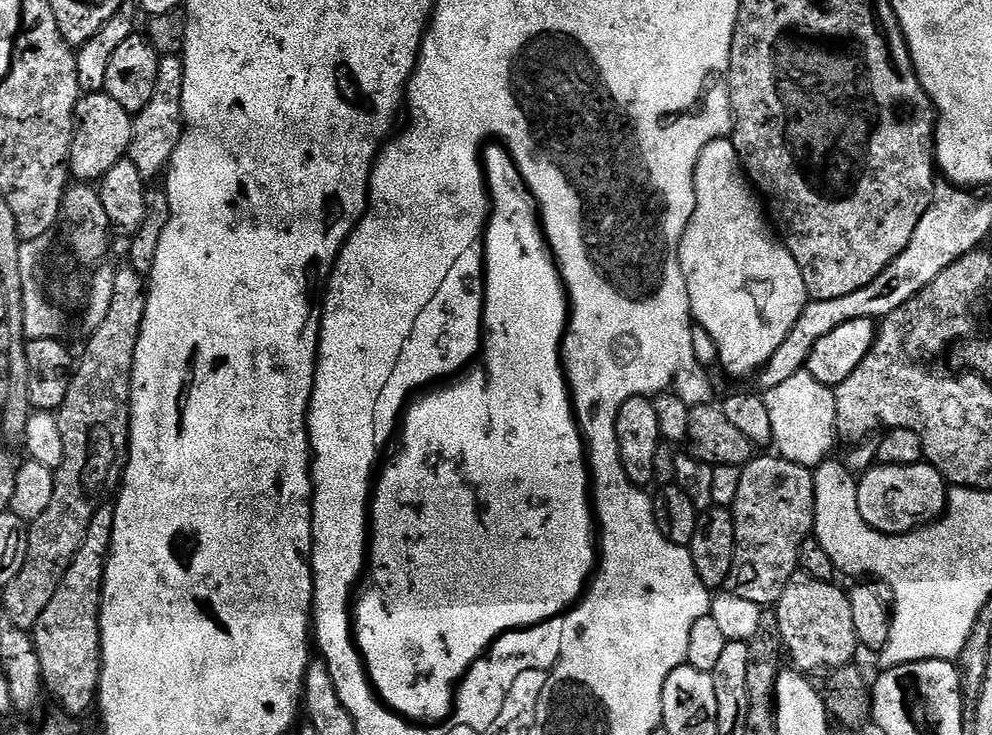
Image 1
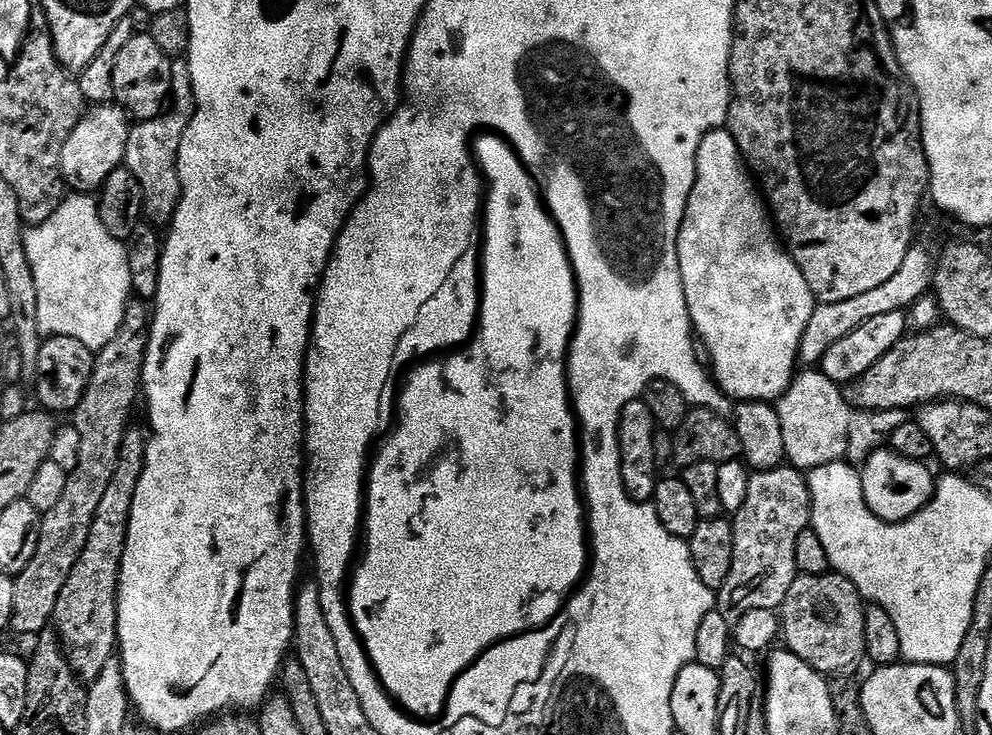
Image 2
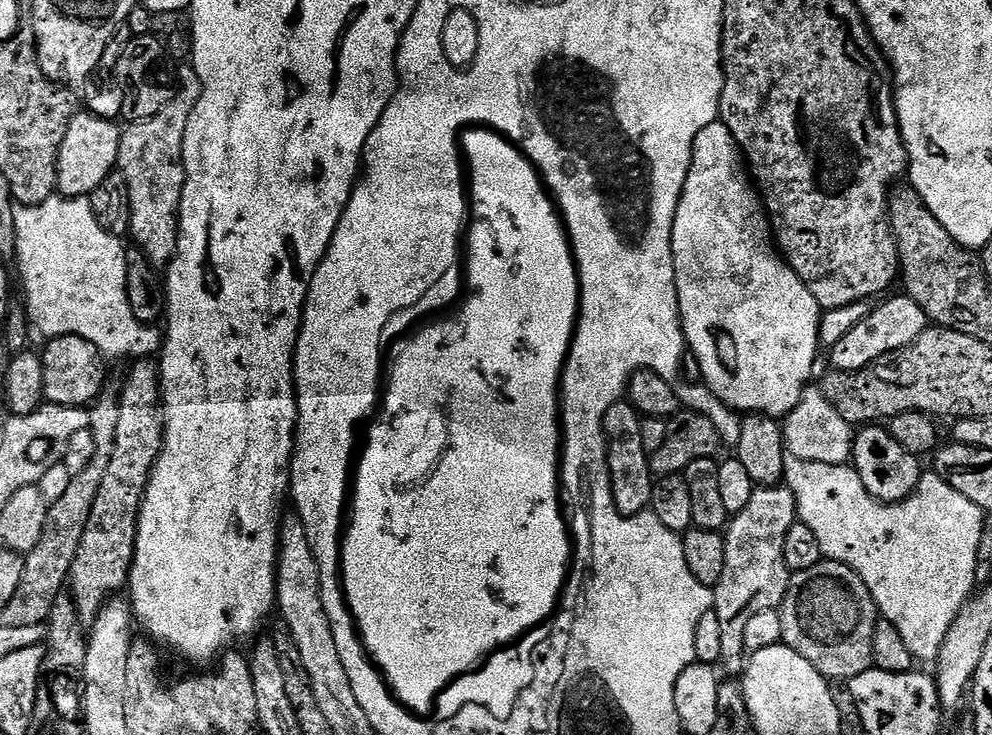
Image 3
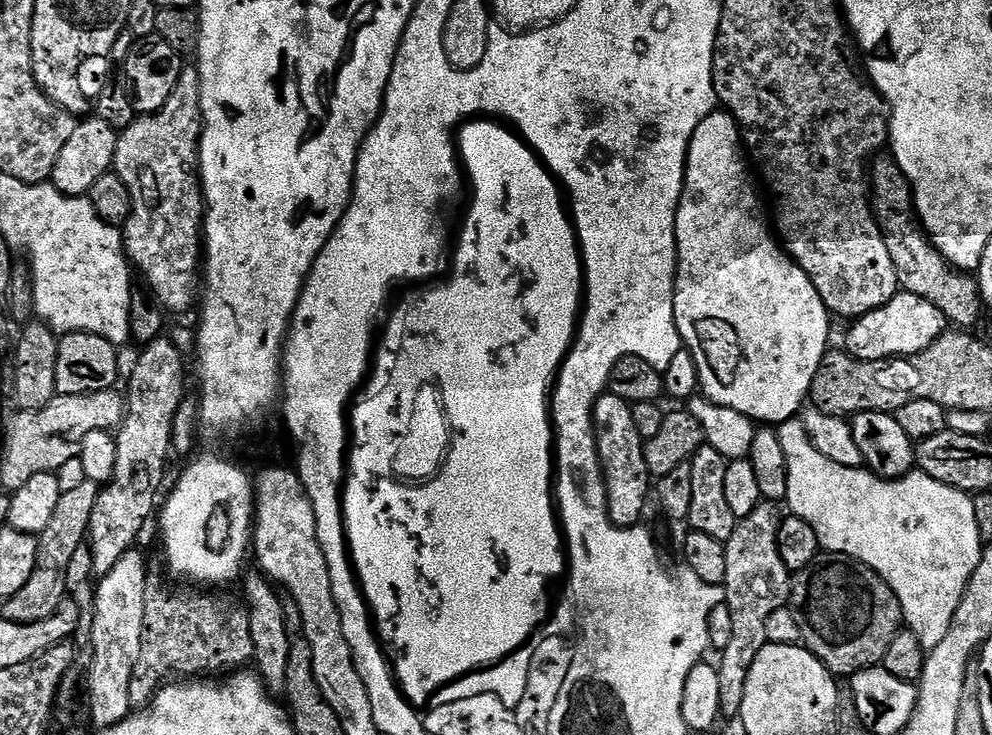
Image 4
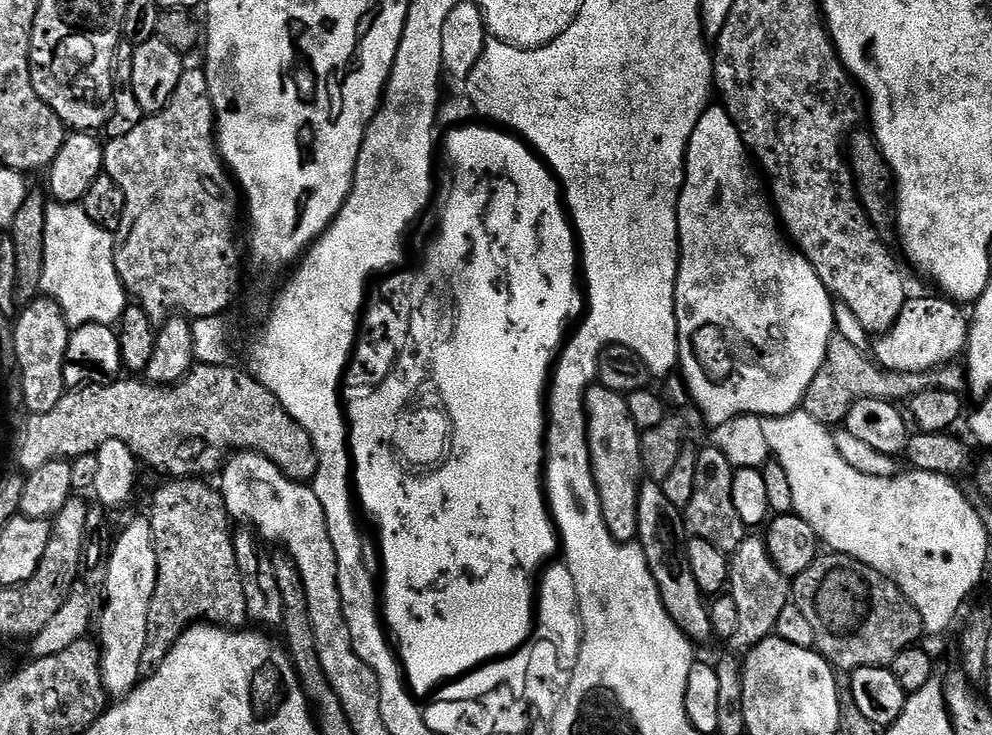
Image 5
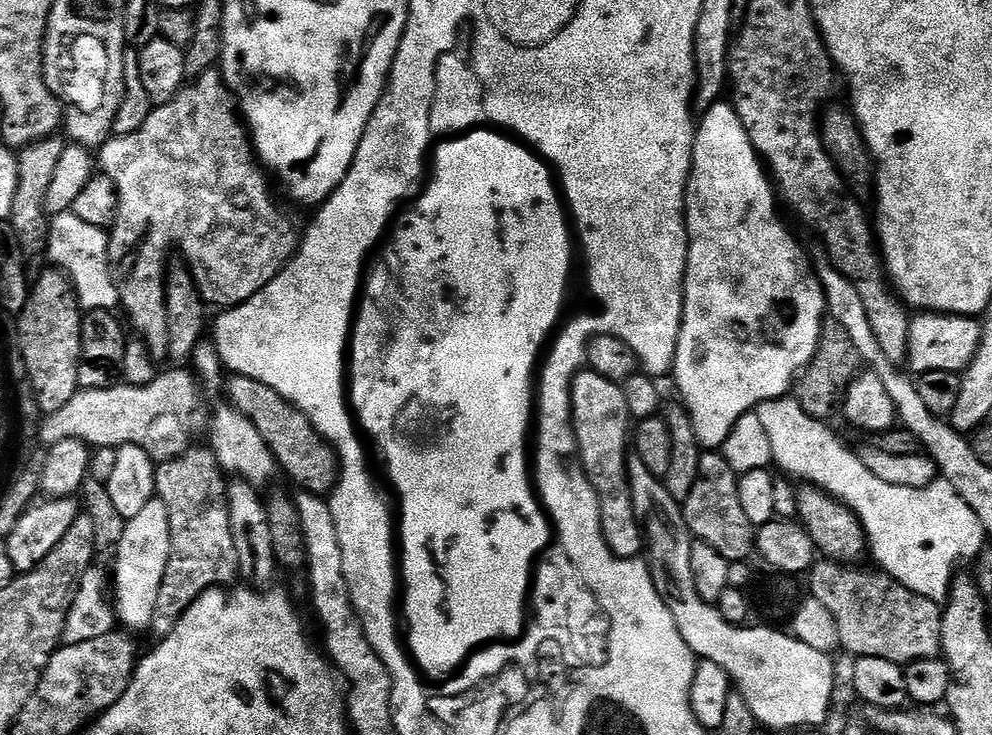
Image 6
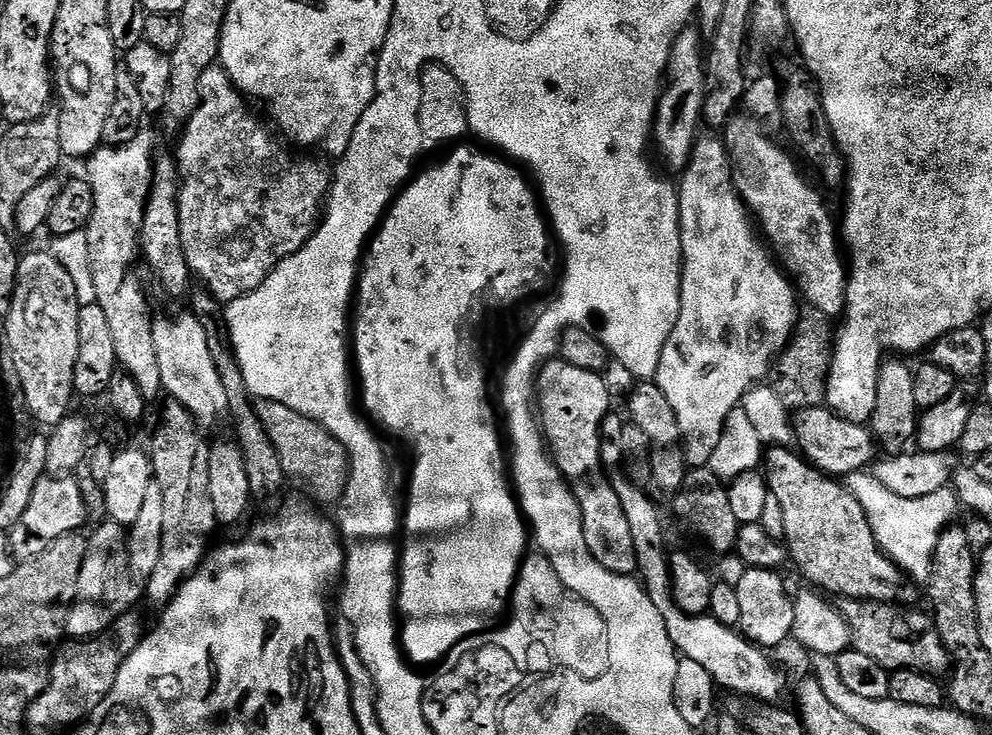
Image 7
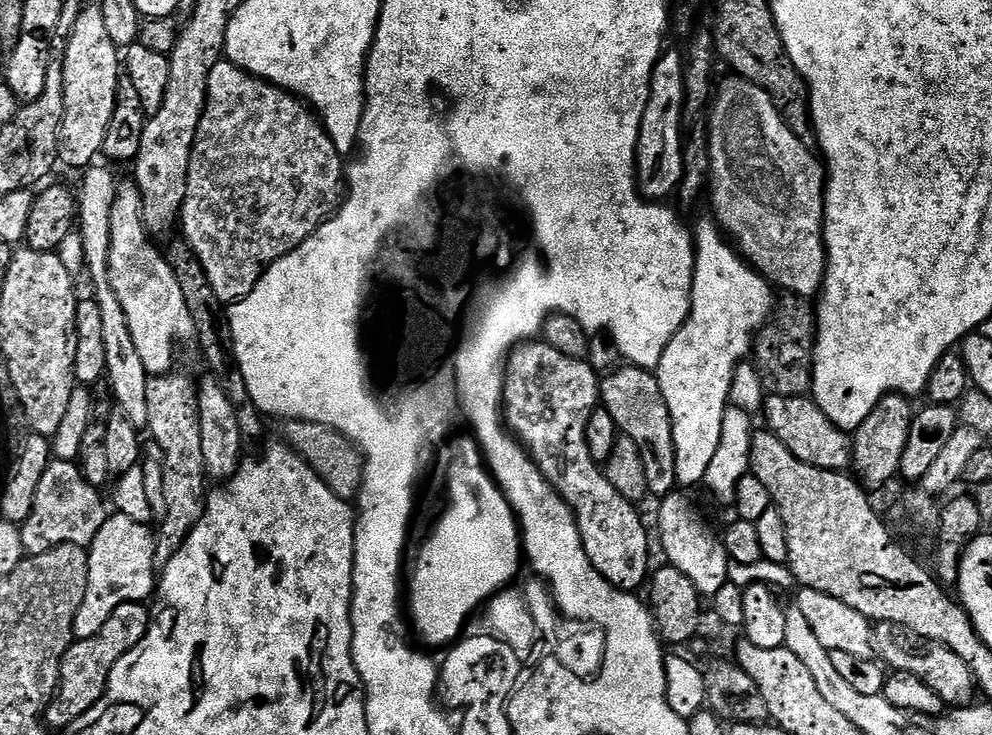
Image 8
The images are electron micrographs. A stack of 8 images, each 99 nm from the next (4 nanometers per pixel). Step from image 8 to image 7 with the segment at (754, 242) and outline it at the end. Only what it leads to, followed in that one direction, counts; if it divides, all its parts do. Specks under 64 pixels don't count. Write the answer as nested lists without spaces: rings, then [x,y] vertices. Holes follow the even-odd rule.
[[[733,115],[722,129],[724,148],[728,152],[728,164],[732,168],[732,185],[747,206],[753,221],[758,225],[771,255],[778,261],[779,267],[794,281],[803,299],[805,296],[811,307],[822,310],[830,318],[835,317],[835,312],[837,311],[837,315],[845,307],[844,289],[846,287],[846,264],[845,261],[844,264],[840,261],[842,244],[838,239],[837,221],[835,224],[830,220],[823,198],[816,193],[815,186],[800,173],[799,166],[792,161],[793,153],[779,148],[771,140],[772,136],[766,131],[764,124],[755,116],[741,115]]]

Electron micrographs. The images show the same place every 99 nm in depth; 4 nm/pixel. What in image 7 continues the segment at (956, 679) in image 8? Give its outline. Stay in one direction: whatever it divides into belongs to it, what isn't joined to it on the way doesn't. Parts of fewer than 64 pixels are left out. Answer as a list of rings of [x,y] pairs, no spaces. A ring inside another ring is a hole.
[[[845,599],[842,605],[842,615],[849,626],[851,647],[855,651],[874,658],[874,662],[889,670],[912,668],[915,672],[927,672],[937,678],[943,677],[944,671],[949,671],[949,655],[931,615],[911,612],[913,609],[908,606],[870,600]]]

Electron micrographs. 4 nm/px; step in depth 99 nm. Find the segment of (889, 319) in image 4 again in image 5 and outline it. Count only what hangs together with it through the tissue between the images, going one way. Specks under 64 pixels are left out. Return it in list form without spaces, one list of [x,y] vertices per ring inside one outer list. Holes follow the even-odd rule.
[[[913,295],[905,300],[902,314],[898,314],[894,326],[875,337],[870,352],[881,368],[887,368],[890,372],[932,372],[965,355],[969,317],[957,301],[935,295]]]

